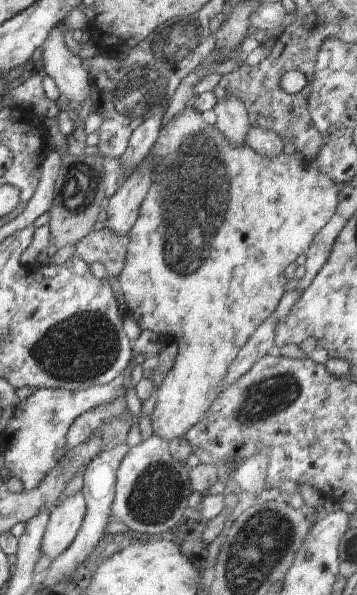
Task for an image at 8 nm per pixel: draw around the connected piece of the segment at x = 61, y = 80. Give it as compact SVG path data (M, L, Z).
M65 20L61 24L53 27L47 38L41 44L43 53L41 54L41 62L45 67L45 72L49 75L49 78L53 79L53 82L57 85L61 95L67 96L70 100L71 110L76 110L75 115L78 120L85 120L86 116L92 108L92 102L90 98L90 92L93 90L93 86L90 82L90 78L86 68L82 65L82 59L74 54L63 41L65 29L63 25Z

